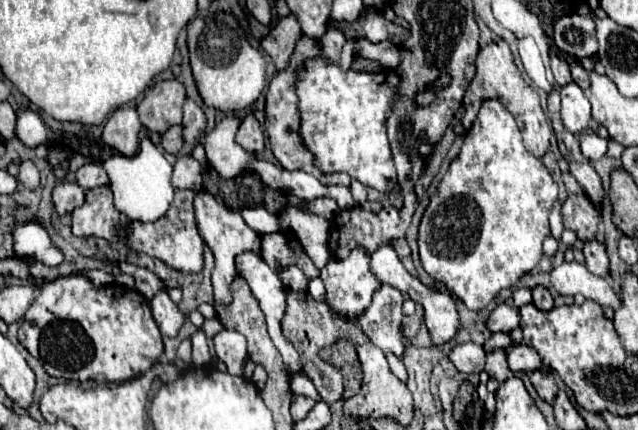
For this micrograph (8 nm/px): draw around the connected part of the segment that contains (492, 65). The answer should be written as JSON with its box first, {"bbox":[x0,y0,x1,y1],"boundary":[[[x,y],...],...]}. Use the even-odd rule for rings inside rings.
{"bbox":[463,38,551,158],"boundary":[[[497,38],[493,42],[489,42],[487,46],[483,46],[477,54],[477,60],[475,60],[475,66],[477,66],[477,74],[473,78],[473,82],[469,84],[469,88],[465,90],[465,96],[463,96],[463,108],[465,108],[465,114],[463,114],[463,126],[465,130],[473,124],[477,112],[479,112],[479,106],[485,98],[499,98],[507,110],[515,116],[519,128],[521,128],[521,134],[523,134],[523,142],[527,146],[527,150],[531,154],[535,154],[537,158],[541,158],[547,148],[549,148],[549,138],[551,138],[551,128],[547,124],[547,118],[539,106],[539,96],[537,92],[525,84],[521,72],[517,70],[515,62],[513,62],[513,56],[511,56],[511,50],[507,46],[505,40]]]}

